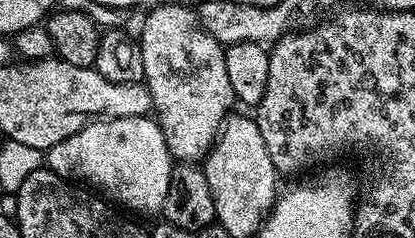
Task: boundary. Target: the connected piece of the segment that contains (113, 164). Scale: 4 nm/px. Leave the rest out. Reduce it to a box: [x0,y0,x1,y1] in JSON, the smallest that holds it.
[44,116,176,214]

